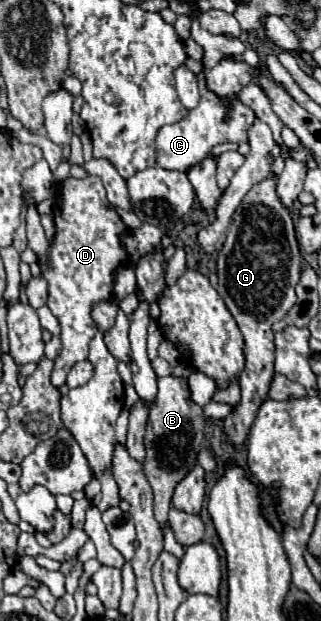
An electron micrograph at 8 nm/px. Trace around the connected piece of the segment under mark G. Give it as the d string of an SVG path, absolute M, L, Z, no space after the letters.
M270 175L266 181L254 185L248 195L242 199L242 205L238 207L238 211L234 213L234 223L230 225L226 237L224 237L224 245L218 251L218 295L224 299L228 311L232 313L232 317L236 319L240 333L244 337L244 369L240 373L240 387L242 387L242 401L238 403L236 411L232 415L228 415L224 419L224 431L228 435L228 439L234 445L244 445L248 431L256 419L256 411L260 407L260 403L268 397L268 389L270 389L270 381L274 375L274 333L272 333L272 325L280 319L284 319L284 315L290 311L290 307L296 303L296 293L294 287L300 279L300 249L298 249L298 241L294 237L294 225L292 225L292 217L288 213L288 209L280 203L278 195L276 195L276 177Z

